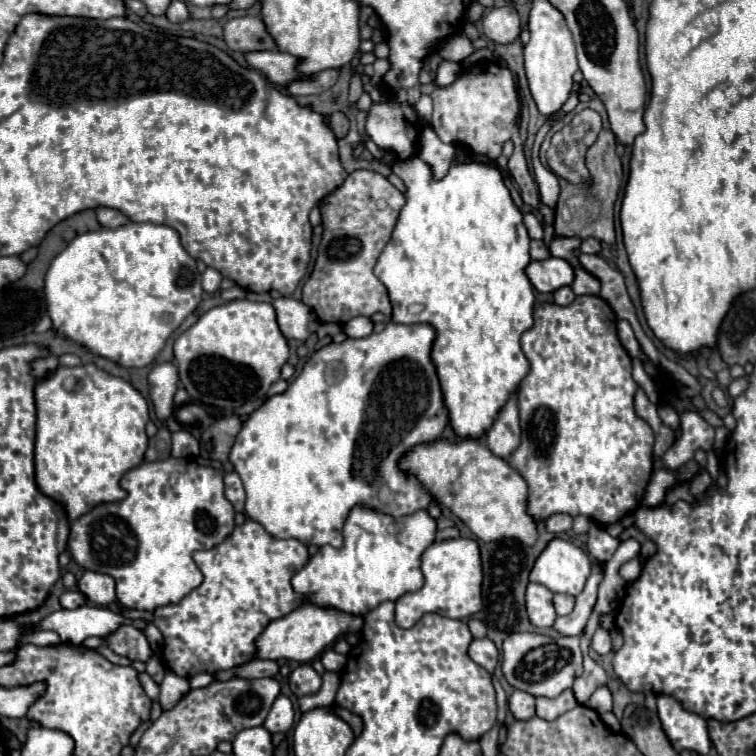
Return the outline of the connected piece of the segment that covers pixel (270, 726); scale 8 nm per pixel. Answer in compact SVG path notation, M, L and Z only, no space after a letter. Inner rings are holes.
M277 696L277 700L273 702L273 706L271 706L271 712L269 712L269 716L265 718L265 722L263 722L263 726L271 732L271 734L275 734L275 732L287 732L291 726L293 726L293 704L291 704L291 700L287 698L287 696Z

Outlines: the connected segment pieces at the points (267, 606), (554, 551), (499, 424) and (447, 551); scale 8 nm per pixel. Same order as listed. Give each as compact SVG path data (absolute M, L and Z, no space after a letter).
M247 518L245 524L237 526L231 532L231 536L227 536L215 548L195 552L193 560L203 572L203 584L191 590L177 604L167 604L153 612L153 624L159 628L165 640L161 648L161 658L165 666L177 676L191 678L201 672L215 674L219 670L231 670L235 666L253 660L257 652L255 640L267 628L267 624L277 618L283 618L285 614L293 612L295 608L307 602L307 598L303 594L297 594L291 586L291 576L299 572L299 568L303 568L309 560L307 546L297 538L289 540L273 538L255 520Z
M555 538L537 558L529 580L551 592L577 596L591 574L589 556L575 544Z
M511 394L487 432L487 446L495 456L507 458L519 446L519 440L521 428L517 414L517 394Z
M453 538L433 542L421 558L421 570L425 574L425 584L417 592L407 592L395 600L395 622L401 628L411 628L423 614L437 612L447 618L465 620L479 612L481 602L481 556L475 540L469 538Z

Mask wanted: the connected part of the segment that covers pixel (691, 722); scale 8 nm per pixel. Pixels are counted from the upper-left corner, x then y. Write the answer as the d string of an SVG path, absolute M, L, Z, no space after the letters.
M657 696L657 708L663 730L675 750L693 750L697 754L709 752L711 740L705 718L683 710L671 696Z

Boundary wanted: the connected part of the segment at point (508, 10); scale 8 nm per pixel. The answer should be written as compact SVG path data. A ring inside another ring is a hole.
M511 4L491 8L483 16L483 32L489 40L493 40L497 44L513 42L521 32L521 22L519 22L517 10Z

